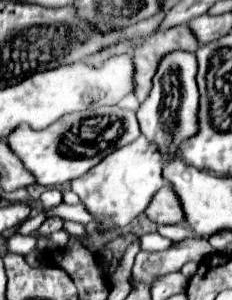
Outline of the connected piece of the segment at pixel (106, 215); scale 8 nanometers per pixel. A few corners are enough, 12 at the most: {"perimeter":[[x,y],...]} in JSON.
{"perimeter":[[138,137],[72,179],[98,231],[126,227],[168,185]]}

